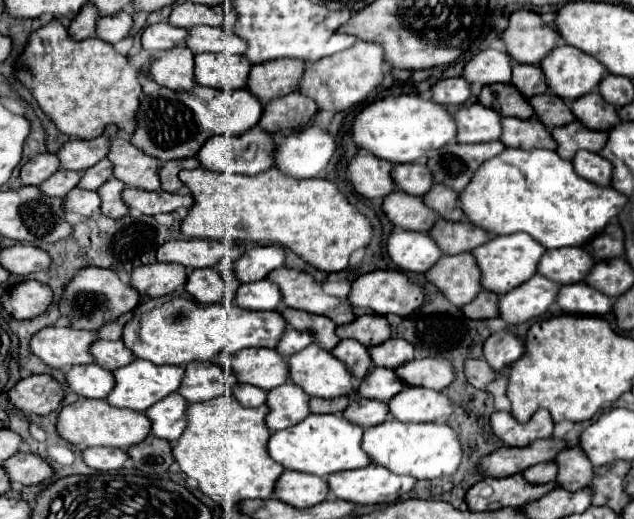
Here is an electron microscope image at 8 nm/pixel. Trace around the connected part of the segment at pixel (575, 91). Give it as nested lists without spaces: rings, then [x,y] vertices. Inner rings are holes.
[[[559,45],[541,63],[549,87],[565,101],[575,101],[599,87],[605,67],[571,45]]]

